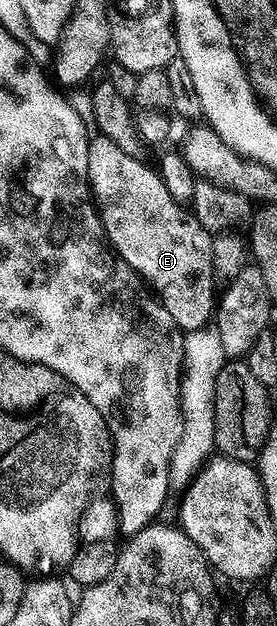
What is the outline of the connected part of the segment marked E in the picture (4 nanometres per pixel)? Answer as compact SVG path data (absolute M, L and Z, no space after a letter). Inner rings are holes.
M95 134L88 145L90 194L102 218L107 244L119 260L130 266L143 284L157 296L162 307L168 309L177 330L183 333L203 330L216 311L216 276L212 265L214 235L200 225L190 209L175 201L172 193L164 189L164 181L158 176L157 170L142 161L139 156L124 153L124 149L100 134Z

